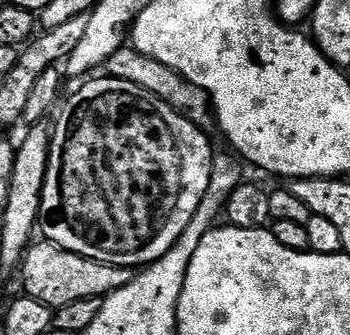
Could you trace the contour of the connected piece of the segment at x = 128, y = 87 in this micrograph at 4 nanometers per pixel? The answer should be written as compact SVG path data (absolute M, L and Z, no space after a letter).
M96 76L85 81L80 91L63 103L59 111L60 123L57 124L55 133L52 134L52 145L48 152L48 171L44 181L44 191L40 197L40 221L38 223L39 233L43 241L58 244L61 250L69 250L75 254L86 256L90 260L98 260L115 266L126 266L129 268L143 268L163 258L166 252L186 232L186 228L192 223L192 218L198 212L202 200L206 196L206 188L210 184L212 175L212 160L214 149L208 143L209 135L200 130L186 116L179 114L170 104L166 104L158 96L138 88L138 84L130 84L126 80L118 80L107 76Z

